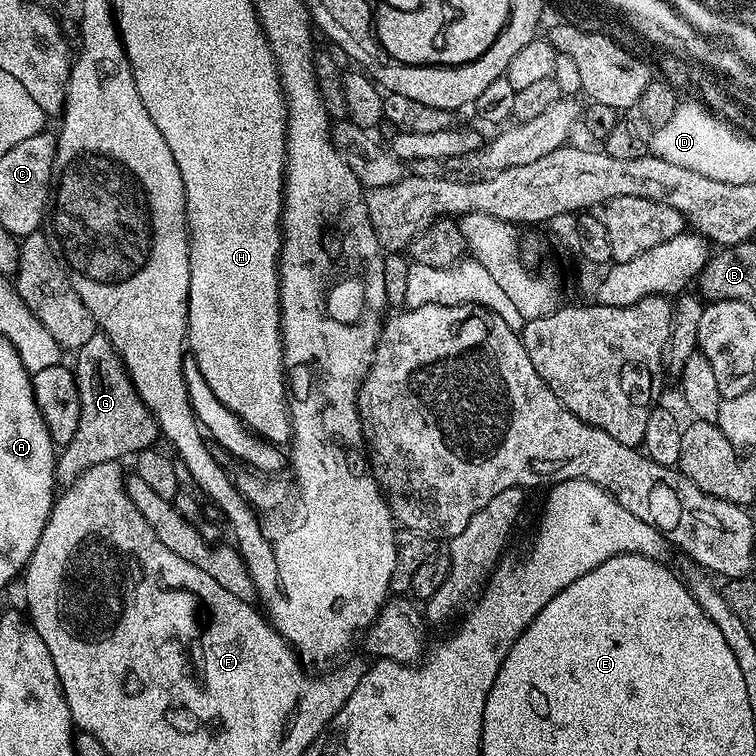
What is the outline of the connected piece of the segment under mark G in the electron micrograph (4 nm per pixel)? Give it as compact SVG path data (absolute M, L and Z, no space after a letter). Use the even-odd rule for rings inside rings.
M92 336L90 342L75 349L74 356L80 417L74 438L63 445L56 458L56 483L60 486L73 484L90 466L120 462L123 456L135 457L137 452L145 452L157 443L155 440L161 439L156 419L132 387L132 379L107 336Z

